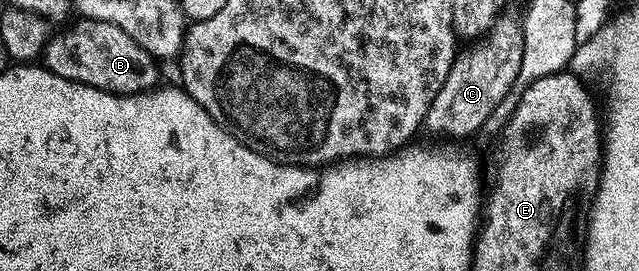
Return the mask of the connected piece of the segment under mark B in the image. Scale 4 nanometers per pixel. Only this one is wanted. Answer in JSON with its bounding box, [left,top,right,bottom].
[41,17,161,96]

